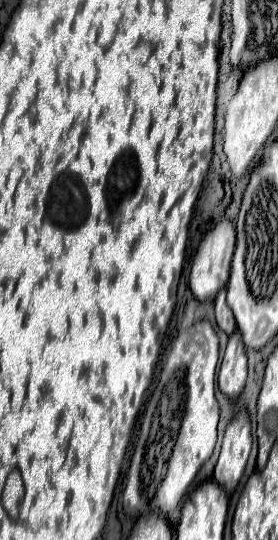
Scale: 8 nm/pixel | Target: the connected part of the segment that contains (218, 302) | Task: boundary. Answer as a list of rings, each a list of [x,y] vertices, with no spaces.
[[[225,287],[217,293],[217,299],[215,299],[215,321],[217,321],[217,327],[221,331],[225,331],[227,335],[231,335],[235,331],[235,319],[233,319],[231,309],[225,303],[225,293],[227,293]]]

